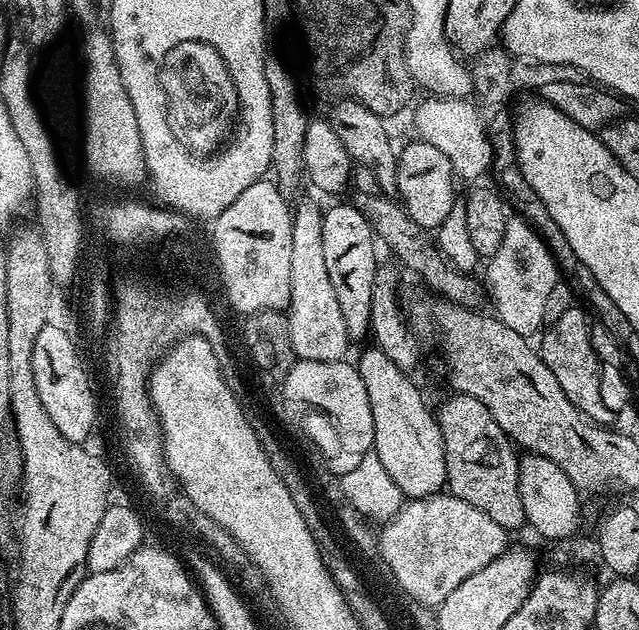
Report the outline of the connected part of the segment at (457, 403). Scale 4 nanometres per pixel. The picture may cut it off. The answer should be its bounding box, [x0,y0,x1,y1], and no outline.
[435,392,526,532]

